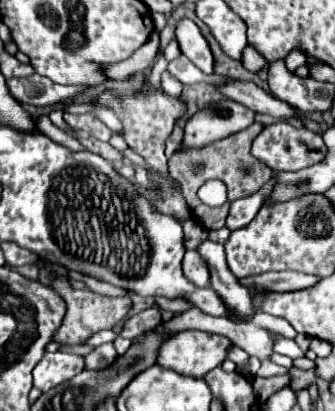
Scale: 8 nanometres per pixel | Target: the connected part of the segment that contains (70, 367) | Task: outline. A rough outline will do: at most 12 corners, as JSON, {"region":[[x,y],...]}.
{"region":[[46,353],[34,367],[34,387],[50,391],[80,371],[84,357]]}

